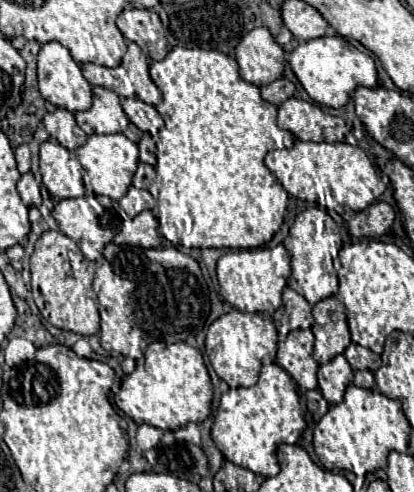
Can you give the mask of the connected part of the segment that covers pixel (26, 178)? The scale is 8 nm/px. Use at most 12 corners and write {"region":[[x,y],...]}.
{"region":[[31,171],[21,175],[17,191],[27,207],[41,205],[39,185]]}

